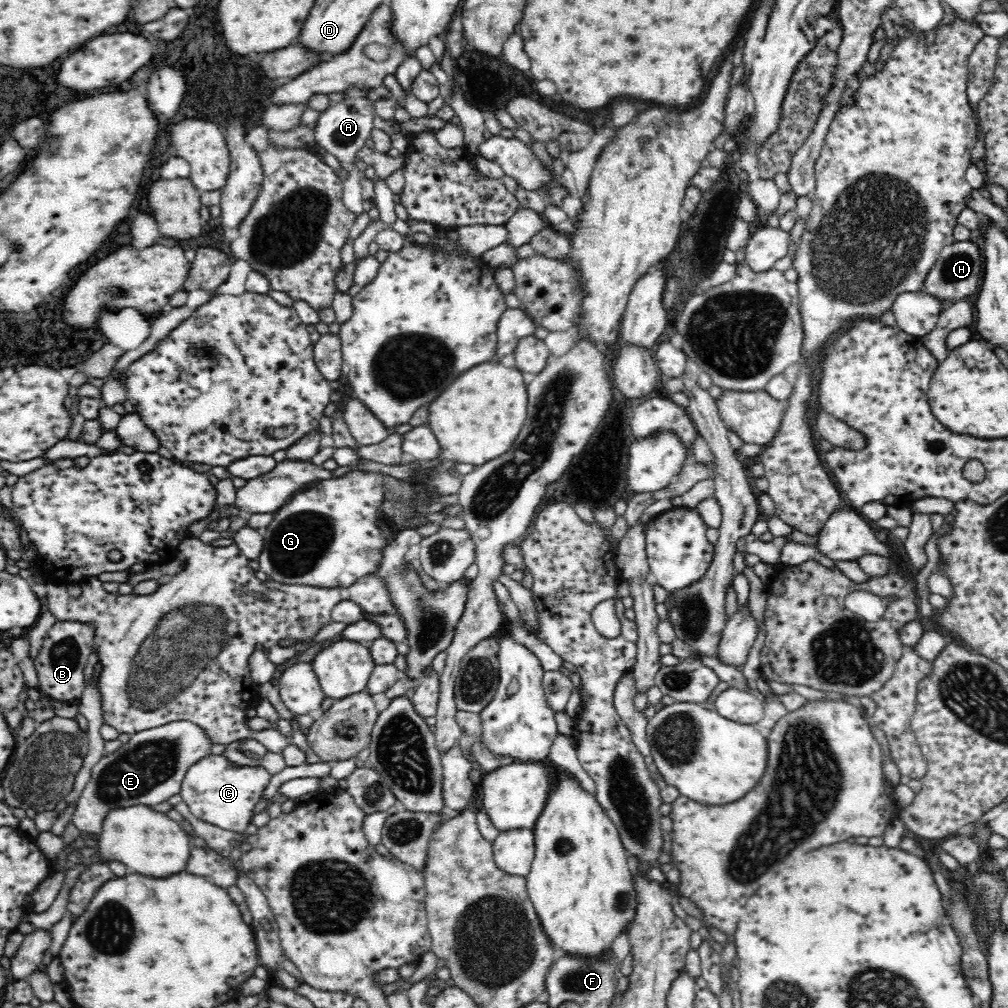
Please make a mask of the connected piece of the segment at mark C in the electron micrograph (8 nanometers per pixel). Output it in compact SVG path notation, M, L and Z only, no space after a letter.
M211 754L190 766L184 776L180 796L200 820L240 835L253 829L254 808L264 798L270 780L272 775L263 767L239 765L228 760L224 754Z

